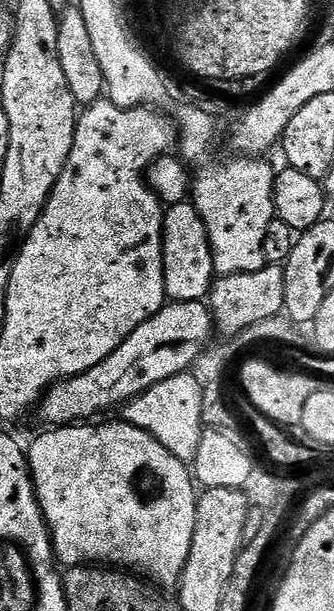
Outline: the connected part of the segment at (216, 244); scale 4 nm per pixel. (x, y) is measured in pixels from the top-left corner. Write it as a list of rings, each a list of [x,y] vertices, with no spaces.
[[[235,155],[232,158],[232,161],[219,161],[216,165],[205,166],[200,171],[199,177],[197,173],[193,181],[193,204],[197,207],[197,211],[207,228],[215,272],[224,277],[237,275],[238,273],[261,271],[268,265],[263,254],[265,231],[269,228],[269,223],[276,220],[276,170],[274,168],[271,170],[271,165],[267,162],[267,159],[244,155]]]

